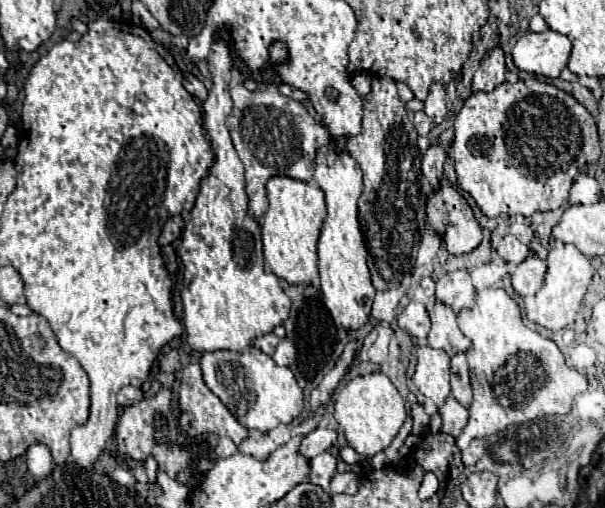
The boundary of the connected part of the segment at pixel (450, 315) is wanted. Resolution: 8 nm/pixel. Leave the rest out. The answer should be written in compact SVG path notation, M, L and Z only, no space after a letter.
M435 303L429 311L431 315L431 331L429 331L429 345L435 349L443 349L449 357L455 353L465 353L471 347L471 341L461 333L457 325L457 315L447 309L443 303Z

